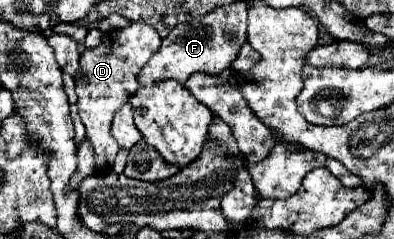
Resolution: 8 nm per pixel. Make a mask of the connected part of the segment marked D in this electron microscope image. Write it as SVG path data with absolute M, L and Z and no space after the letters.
M130 23L122 29L112 29L102 35L100 45L86 49L80 57L82 77L76 79L76 93L78 93L78 113L82 123L86 125L86 137L94 148L97 165L112 165L118 145L116 139L110 135L110 123L114 113L134 95L138 89L138 73L148 63L152 53L160 47L160 35L152 25Z

